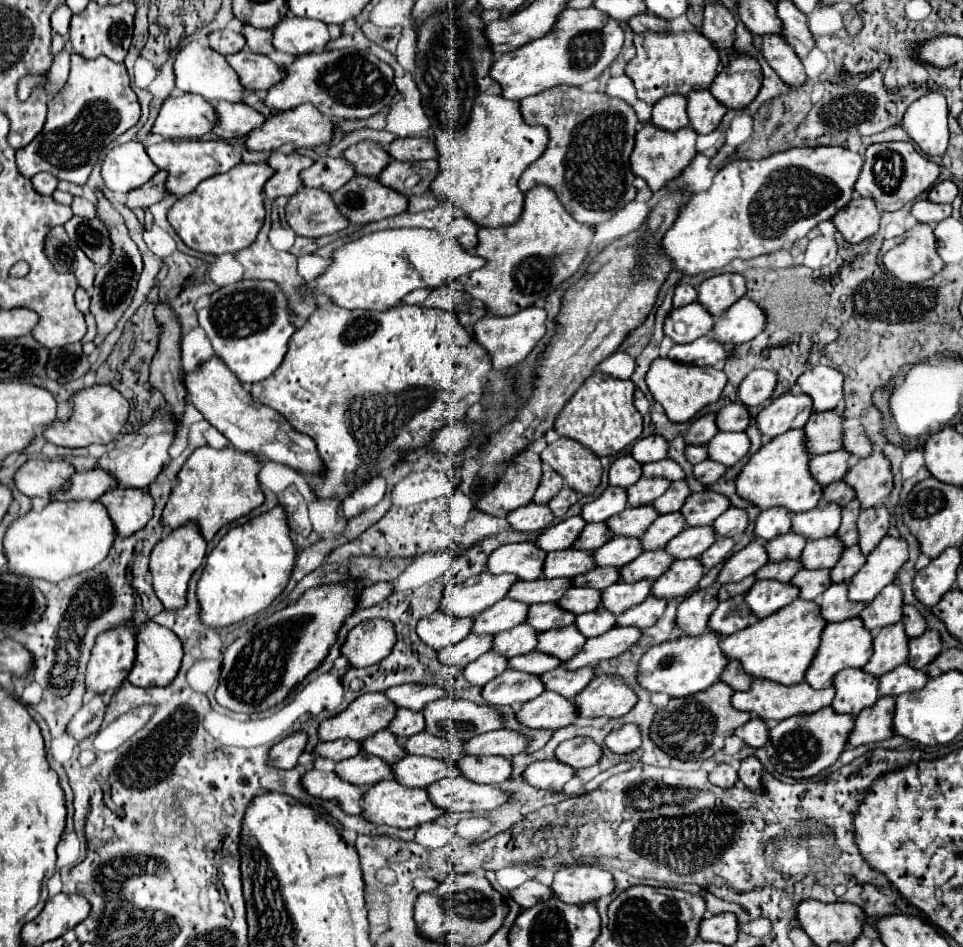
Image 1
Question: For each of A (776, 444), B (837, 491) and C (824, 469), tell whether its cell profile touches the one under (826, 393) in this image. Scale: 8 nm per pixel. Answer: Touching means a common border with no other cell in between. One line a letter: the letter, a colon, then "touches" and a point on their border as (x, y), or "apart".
A: apart
B: apart
C: apart

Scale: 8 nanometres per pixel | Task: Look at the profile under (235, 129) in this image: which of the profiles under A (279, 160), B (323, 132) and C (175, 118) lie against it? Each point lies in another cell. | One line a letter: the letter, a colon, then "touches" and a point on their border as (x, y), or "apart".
A: apart
B: touches (253, 129)
C: touches (214, 116)

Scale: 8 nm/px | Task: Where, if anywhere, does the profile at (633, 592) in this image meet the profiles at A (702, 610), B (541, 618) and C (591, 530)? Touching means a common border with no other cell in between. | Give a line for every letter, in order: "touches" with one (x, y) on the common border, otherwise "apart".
A: apart
B: apart
C: apart

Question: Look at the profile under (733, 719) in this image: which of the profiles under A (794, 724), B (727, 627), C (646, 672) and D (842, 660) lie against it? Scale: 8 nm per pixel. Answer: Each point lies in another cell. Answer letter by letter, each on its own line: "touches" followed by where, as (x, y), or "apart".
A: apart
B: apart
C: touches (695, 693)
D: apart

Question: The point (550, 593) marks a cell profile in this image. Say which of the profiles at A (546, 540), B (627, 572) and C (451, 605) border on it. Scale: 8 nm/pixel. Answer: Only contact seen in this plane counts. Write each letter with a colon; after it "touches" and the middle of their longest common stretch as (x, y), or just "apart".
A: apart
B: apart
C: touches (511, 587)

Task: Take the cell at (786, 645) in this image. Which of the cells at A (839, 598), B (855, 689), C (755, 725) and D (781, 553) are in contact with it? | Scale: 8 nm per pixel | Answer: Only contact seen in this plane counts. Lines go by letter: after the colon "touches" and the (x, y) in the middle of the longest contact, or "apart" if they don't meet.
A: touches (820, 612)
B: apart
C: apart
D: apart

